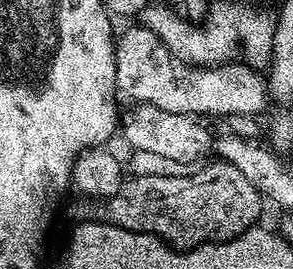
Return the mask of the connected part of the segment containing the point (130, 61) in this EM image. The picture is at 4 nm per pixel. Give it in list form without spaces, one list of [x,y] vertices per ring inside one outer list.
[[[144,25],[125,30],[115,41],[115,83],[118,94],[132,102],[156,105],[169,114],[255,115],[265,107],[269,85],[253,69],[226,62],[219,66],[193,66],[178,63],[155,32]]]

